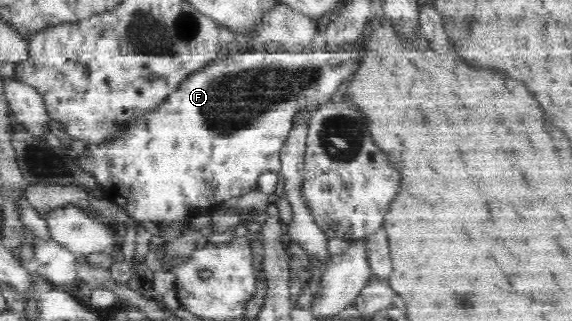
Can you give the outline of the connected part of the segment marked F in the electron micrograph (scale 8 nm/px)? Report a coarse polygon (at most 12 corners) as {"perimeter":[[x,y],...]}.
{"perimeter":[[255,45],[187,76],[79,166],[138,223],[280,171],[365,57]]}

